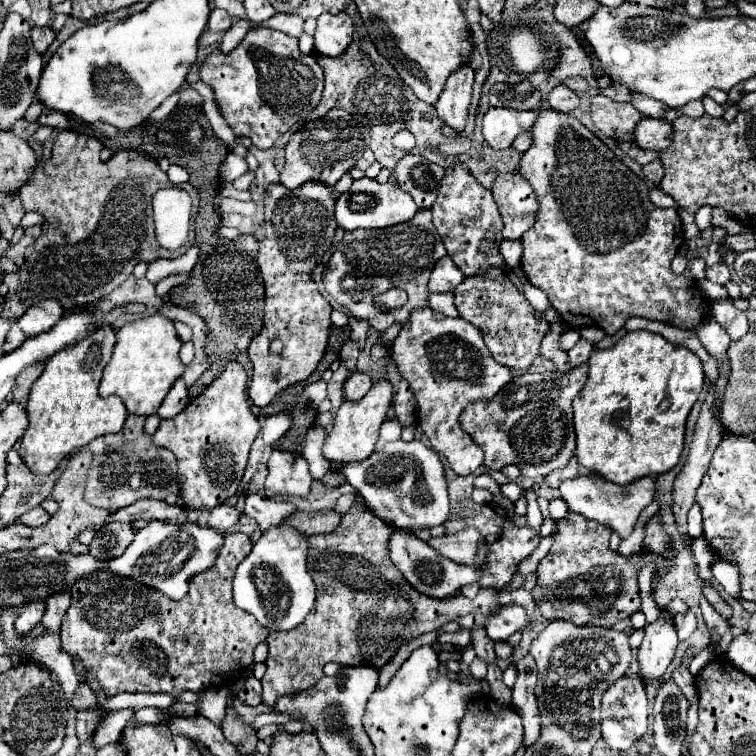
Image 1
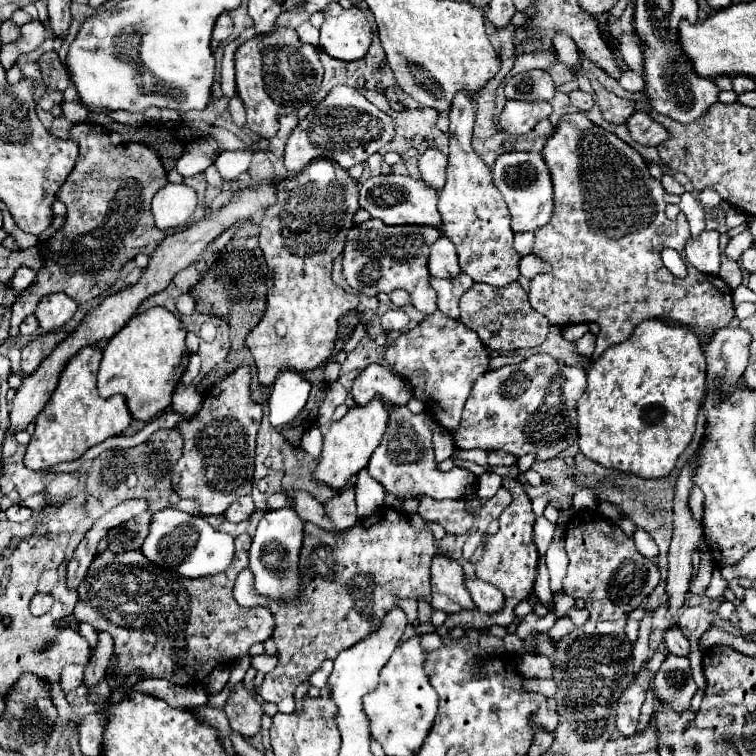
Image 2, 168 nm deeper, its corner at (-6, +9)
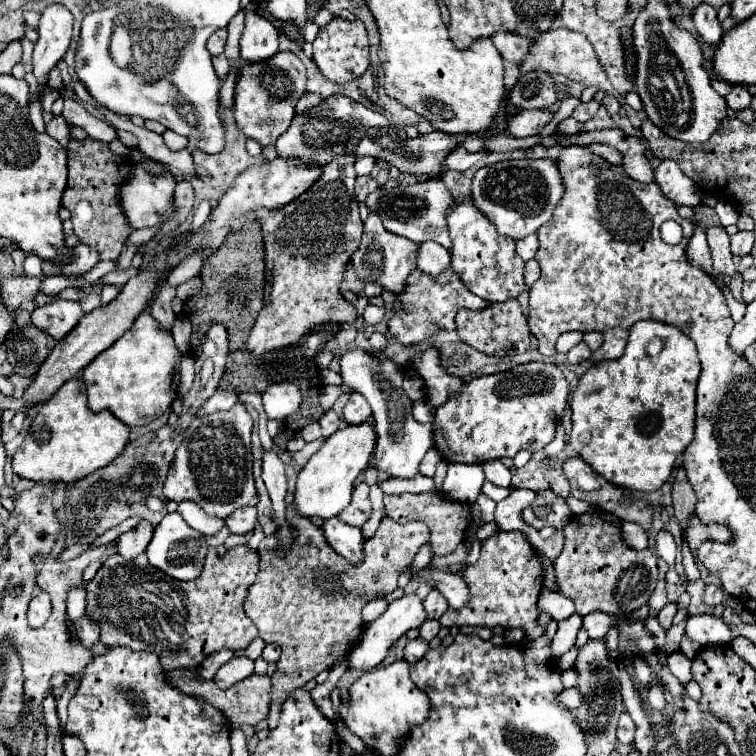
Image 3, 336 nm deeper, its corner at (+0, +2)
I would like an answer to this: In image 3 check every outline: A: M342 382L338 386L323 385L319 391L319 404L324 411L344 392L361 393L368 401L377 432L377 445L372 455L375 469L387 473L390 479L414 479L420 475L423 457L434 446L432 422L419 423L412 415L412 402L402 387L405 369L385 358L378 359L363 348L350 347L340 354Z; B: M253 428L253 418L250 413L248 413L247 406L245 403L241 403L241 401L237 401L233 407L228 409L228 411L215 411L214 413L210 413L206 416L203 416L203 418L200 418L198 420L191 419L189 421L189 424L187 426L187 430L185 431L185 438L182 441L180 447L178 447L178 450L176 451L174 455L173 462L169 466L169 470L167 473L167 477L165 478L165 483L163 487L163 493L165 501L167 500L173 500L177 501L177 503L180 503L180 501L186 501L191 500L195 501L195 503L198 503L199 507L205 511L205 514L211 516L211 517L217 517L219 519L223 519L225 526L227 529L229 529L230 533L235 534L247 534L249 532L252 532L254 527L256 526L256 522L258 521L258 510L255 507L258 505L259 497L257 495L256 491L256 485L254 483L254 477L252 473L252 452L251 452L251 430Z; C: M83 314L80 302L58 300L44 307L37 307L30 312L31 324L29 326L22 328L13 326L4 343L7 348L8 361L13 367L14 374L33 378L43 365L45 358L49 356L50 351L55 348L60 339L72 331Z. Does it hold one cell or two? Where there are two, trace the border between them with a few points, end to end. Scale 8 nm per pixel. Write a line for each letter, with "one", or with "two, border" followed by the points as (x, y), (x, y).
A: one
B: two, border (254, 506), (237, 507), (224, 520)
C: two, border (31, 324), (47, 332), (57, 342)

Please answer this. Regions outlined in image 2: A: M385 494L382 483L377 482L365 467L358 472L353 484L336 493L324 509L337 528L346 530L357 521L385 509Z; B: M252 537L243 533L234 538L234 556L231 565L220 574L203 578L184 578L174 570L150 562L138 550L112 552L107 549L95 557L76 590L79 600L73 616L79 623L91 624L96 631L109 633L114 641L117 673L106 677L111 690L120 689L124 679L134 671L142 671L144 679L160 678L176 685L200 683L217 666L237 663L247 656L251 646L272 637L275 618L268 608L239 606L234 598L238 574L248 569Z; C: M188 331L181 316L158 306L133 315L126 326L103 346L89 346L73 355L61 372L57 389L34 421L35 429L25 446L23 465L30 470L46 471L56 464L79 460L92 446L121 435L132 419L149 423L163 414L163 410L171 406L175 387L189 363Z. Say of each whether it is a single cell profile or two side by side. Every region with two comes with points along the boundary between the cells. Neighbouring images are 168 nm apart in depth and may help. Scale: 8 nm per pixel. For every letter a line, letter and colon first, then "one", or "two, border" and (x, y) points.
A: two, border (353, 484), (355, 489), (355, 511), (358, 520)
B: one
C: two, border (101, 346), (96, 378), (97, 391), (104, 398), (120, 394), (132, 418)

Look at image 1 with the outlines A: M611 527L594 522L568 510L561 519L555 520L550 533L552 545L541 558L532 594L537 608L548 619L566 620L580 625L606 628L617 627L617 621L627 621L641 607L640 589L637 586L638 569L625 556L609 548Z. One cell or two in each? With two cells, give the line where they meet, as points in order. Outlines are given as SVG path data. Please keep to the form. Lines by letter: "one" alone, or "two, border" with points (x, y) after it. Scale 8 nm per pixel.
A: one

